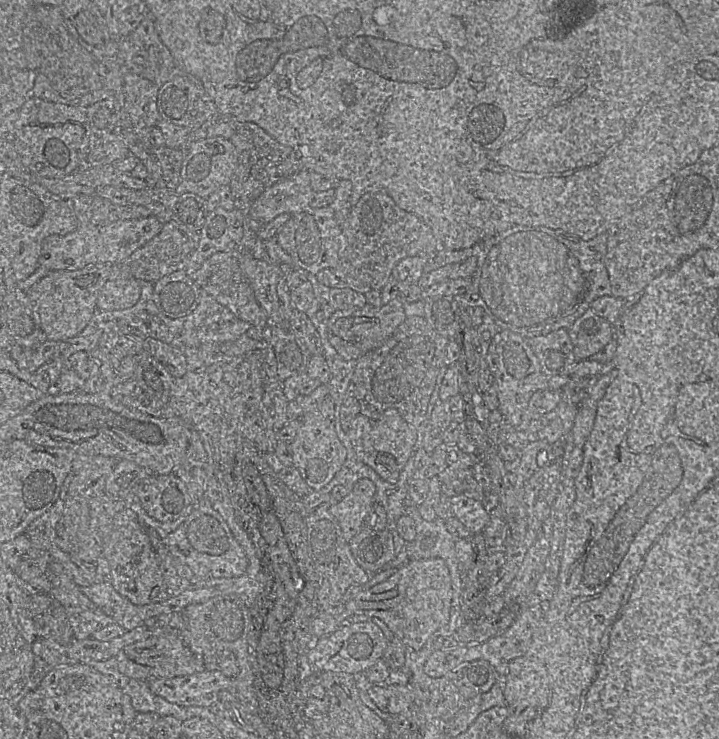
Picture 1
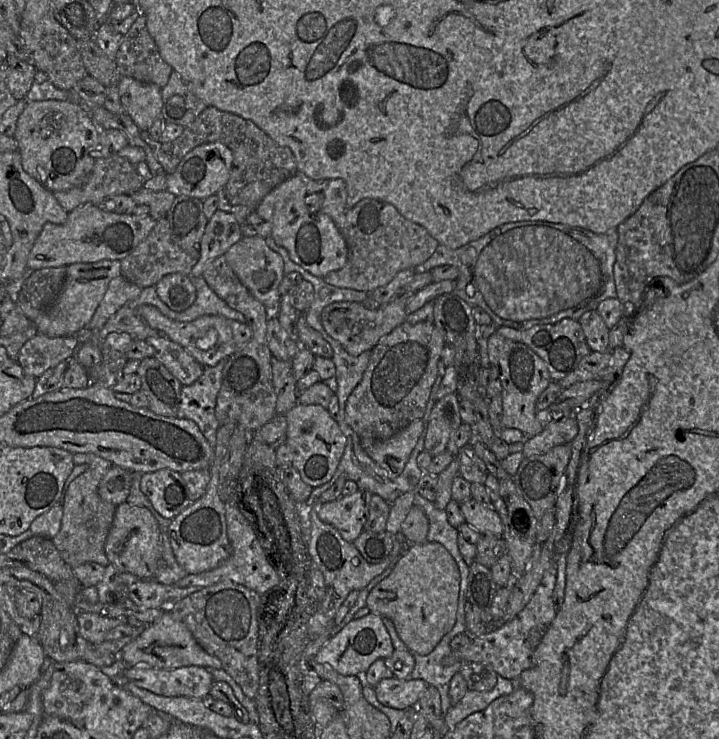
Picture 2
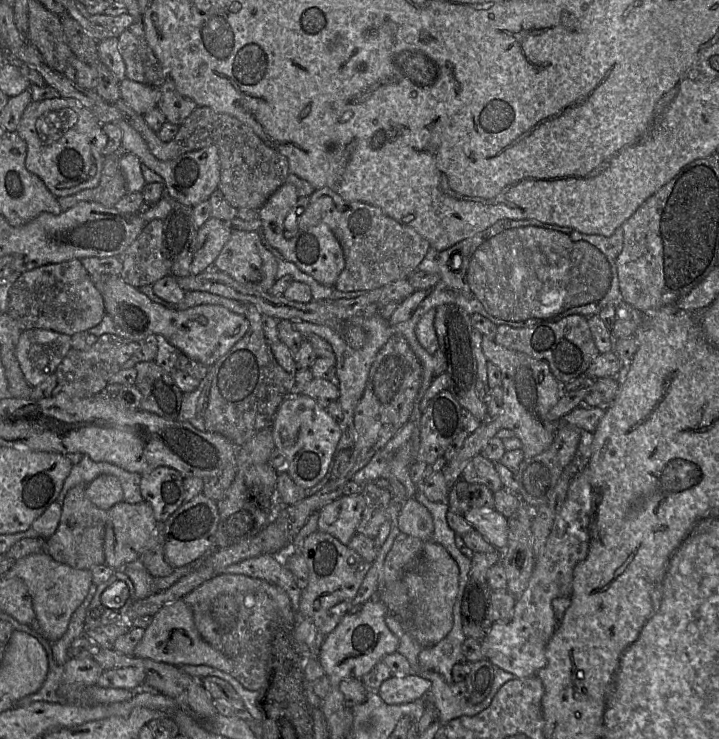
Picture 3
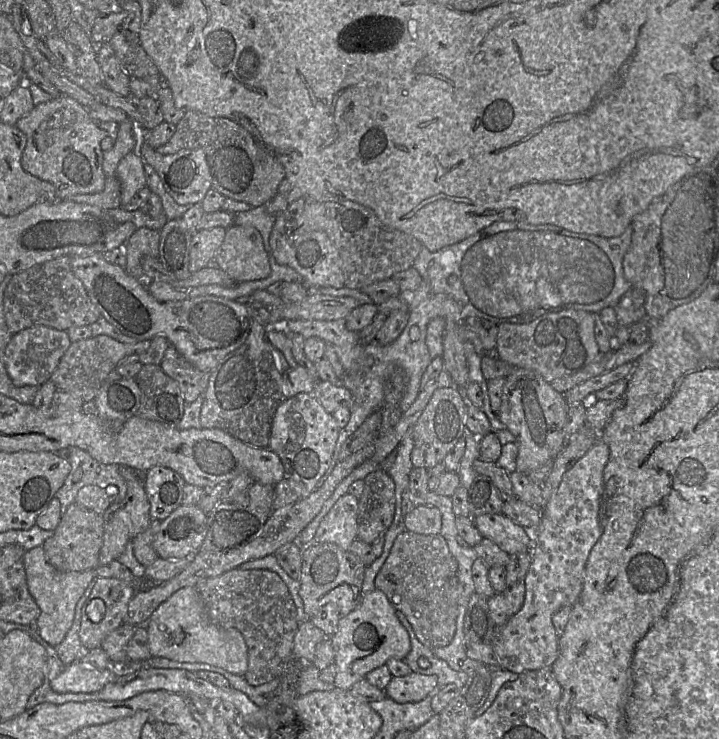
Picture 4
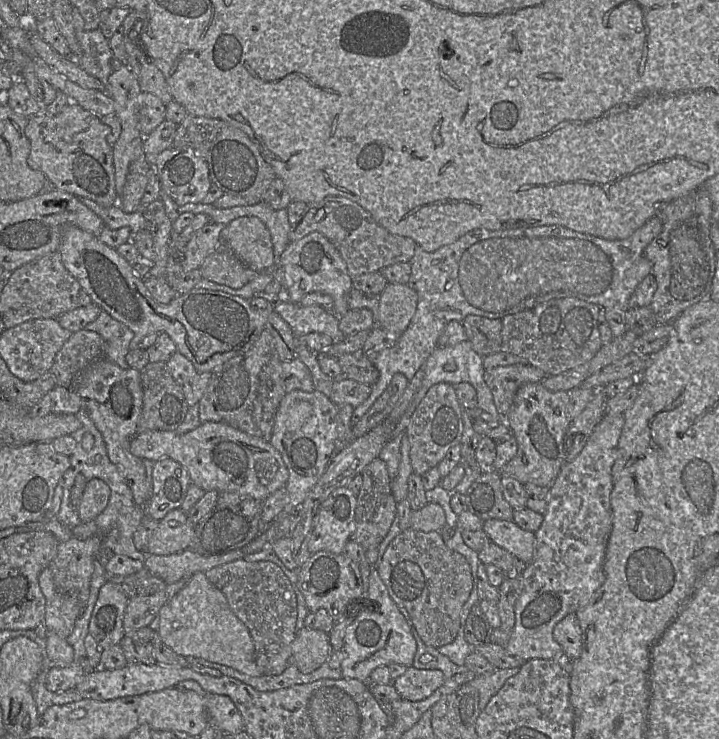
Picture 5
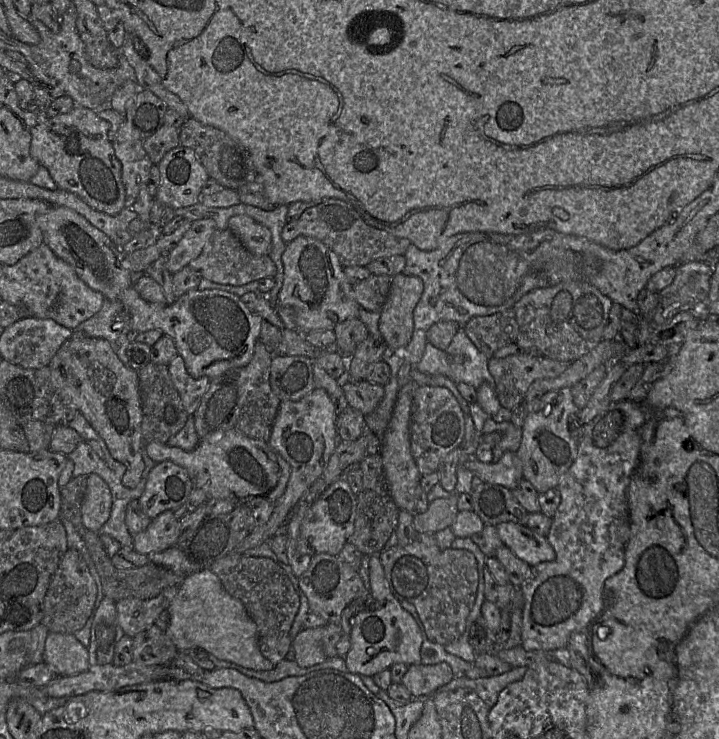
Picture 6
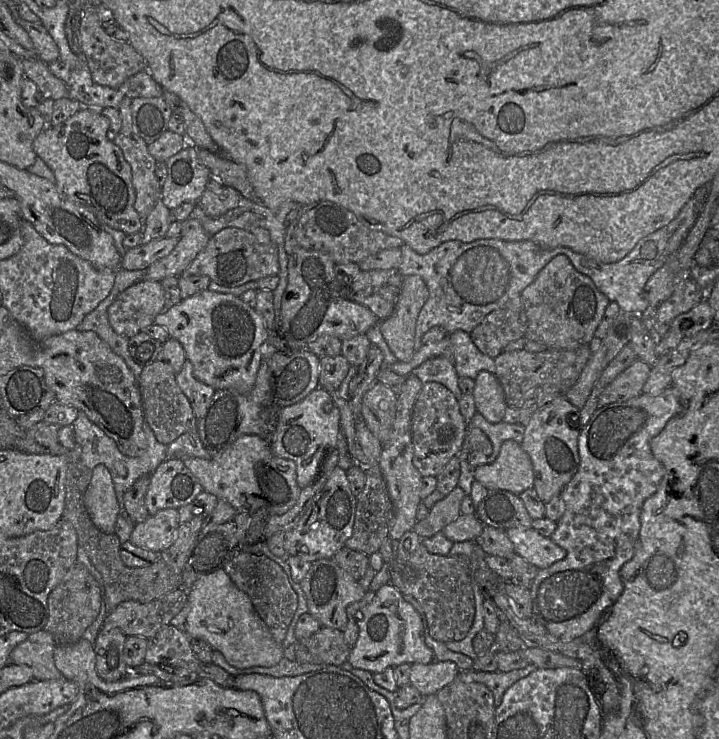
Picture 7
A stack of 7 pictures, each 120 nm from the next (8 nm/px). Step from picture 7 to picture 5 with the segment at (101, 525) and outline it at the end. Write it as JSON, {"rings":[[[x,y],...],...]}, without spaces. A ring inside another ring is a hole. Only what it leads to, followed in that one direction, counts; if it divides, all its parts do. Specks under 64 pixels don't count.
{"rings":[[[101,479],[87,481],[78,508],[79,519],[83,523],[94,520],[101,514],[110,498],[110,488]]]}

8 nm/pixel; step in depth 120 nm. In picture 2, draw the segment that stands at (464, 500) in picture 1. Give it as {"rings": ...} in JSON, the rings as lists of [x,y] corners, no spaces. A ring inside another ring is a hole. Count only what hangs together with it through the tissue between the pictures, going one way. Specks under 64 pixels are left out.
{"rings":[[[472,498],[459,504],[465,523],[482,535],[502,537],[503,525],[493,506],[482,505]]]}

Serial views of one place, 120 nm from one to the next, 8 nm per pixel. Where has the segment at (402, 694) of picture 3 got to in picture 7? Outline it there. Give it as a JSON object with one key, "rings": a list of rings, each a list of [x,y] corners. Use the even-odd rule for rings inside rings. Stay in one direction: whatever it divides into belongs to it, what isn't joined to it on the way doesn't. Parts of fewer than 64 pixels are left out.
{"rings":[[[433,661],[429,664],[411,664],[410,685],[424,697],[437,694],[458,676],[460,670],[453,661]]]}

